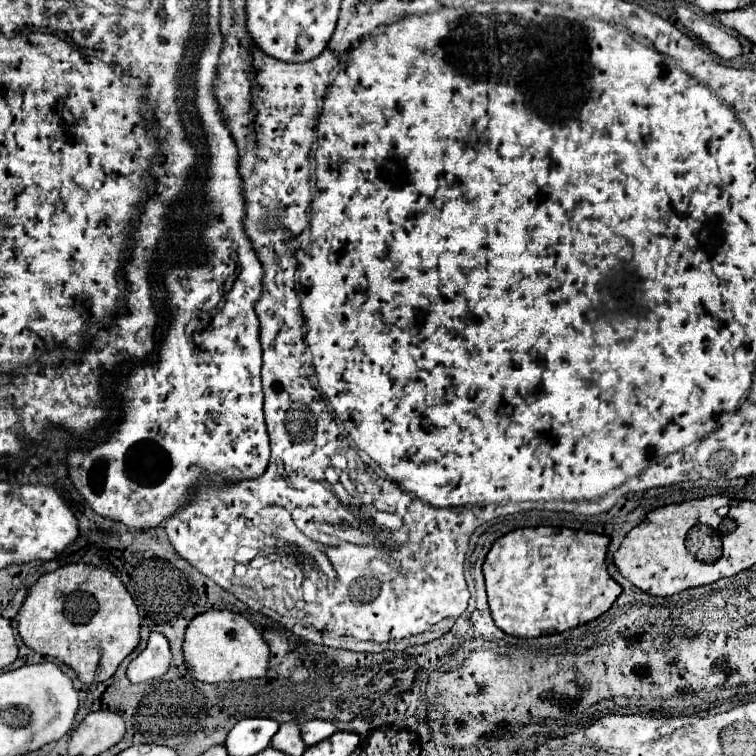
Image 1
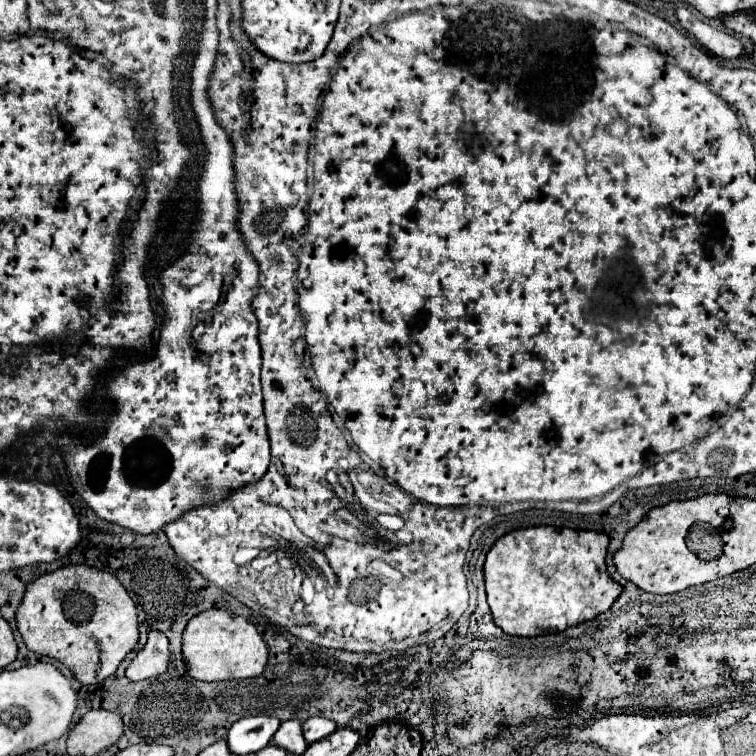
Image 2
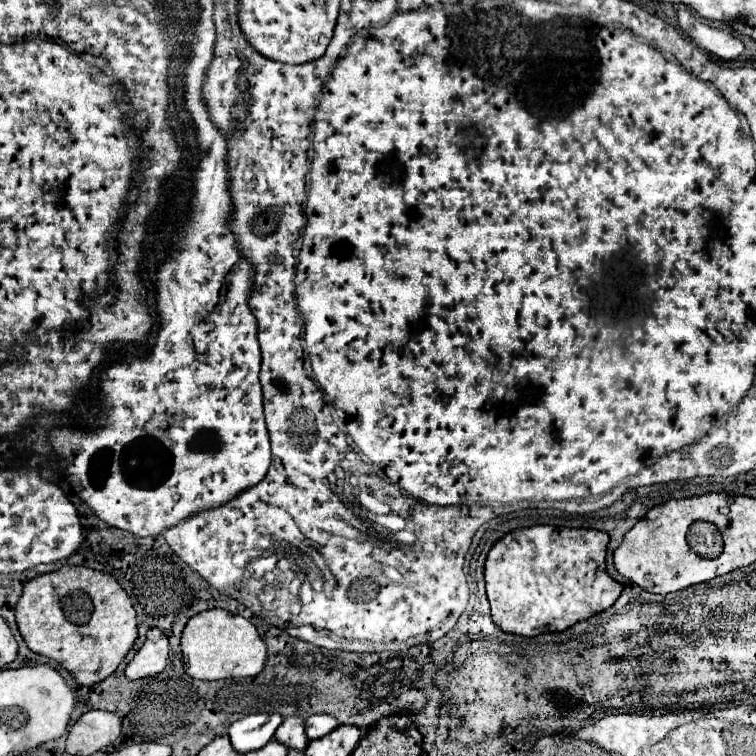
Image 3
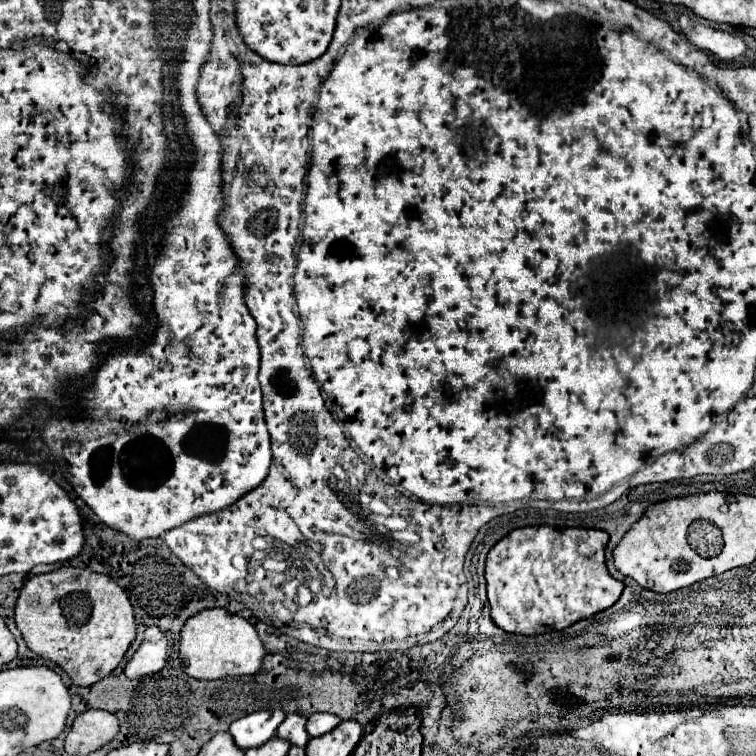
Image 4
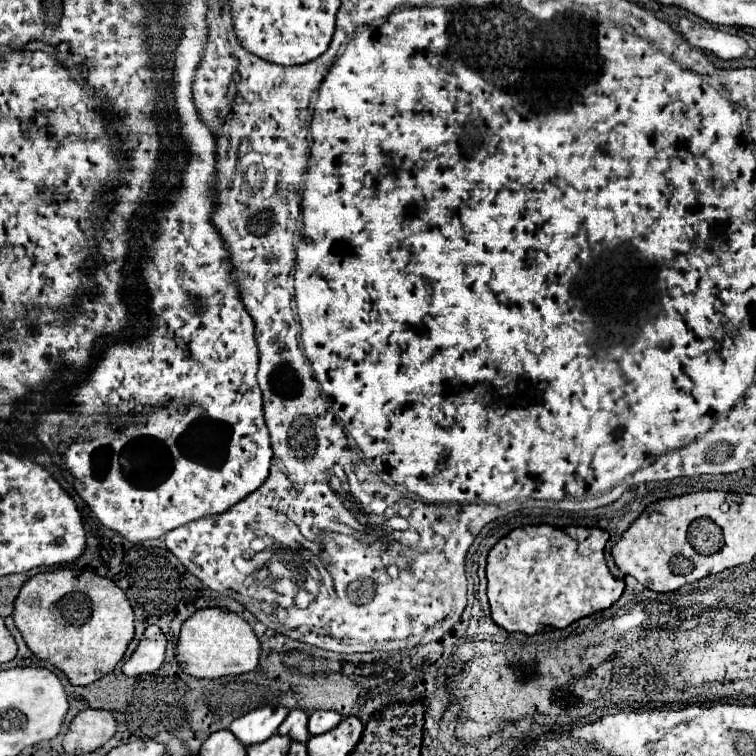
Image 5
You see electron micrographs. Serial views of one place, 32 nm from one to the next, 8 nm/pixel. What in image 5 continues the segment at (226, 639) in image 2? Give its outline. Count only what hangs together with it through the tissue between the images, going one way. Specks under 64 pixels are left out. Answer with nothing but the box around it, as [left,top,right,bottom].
[176,608,260,678]

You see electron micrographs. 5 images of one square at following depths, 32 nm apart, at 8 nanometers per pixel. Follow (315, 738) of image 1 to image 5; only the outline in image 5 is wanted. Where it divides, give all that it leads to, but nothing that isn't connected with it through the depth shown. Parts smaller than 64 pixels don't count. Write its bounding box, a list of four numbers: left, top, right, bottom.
[308,712,342,736]

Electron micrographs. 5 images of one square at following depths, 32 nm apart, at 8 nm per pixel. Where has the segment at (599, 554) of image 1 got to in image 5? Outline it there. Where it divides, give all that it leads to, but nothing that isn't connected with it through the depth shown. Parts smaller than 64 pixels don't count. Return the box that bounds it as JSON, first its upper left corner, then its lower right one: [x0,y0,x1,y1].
[486,524,624,634]

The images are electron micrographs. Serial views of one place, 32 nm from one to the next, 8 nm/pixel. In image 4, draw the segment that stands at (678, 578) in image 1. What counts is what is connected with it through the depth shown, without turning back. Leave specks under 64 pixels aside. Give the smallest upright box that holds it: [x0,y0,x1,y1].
[614,492,728,594]

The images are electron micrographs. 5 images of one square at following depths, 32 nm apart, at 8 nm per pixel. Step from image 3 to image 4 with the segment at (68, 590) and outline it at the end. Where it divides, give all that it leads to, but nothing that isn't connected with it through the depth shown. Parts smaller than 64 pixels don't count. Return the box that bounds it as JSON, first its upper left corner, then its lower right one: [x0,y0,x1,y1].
[14,566,136,686]

